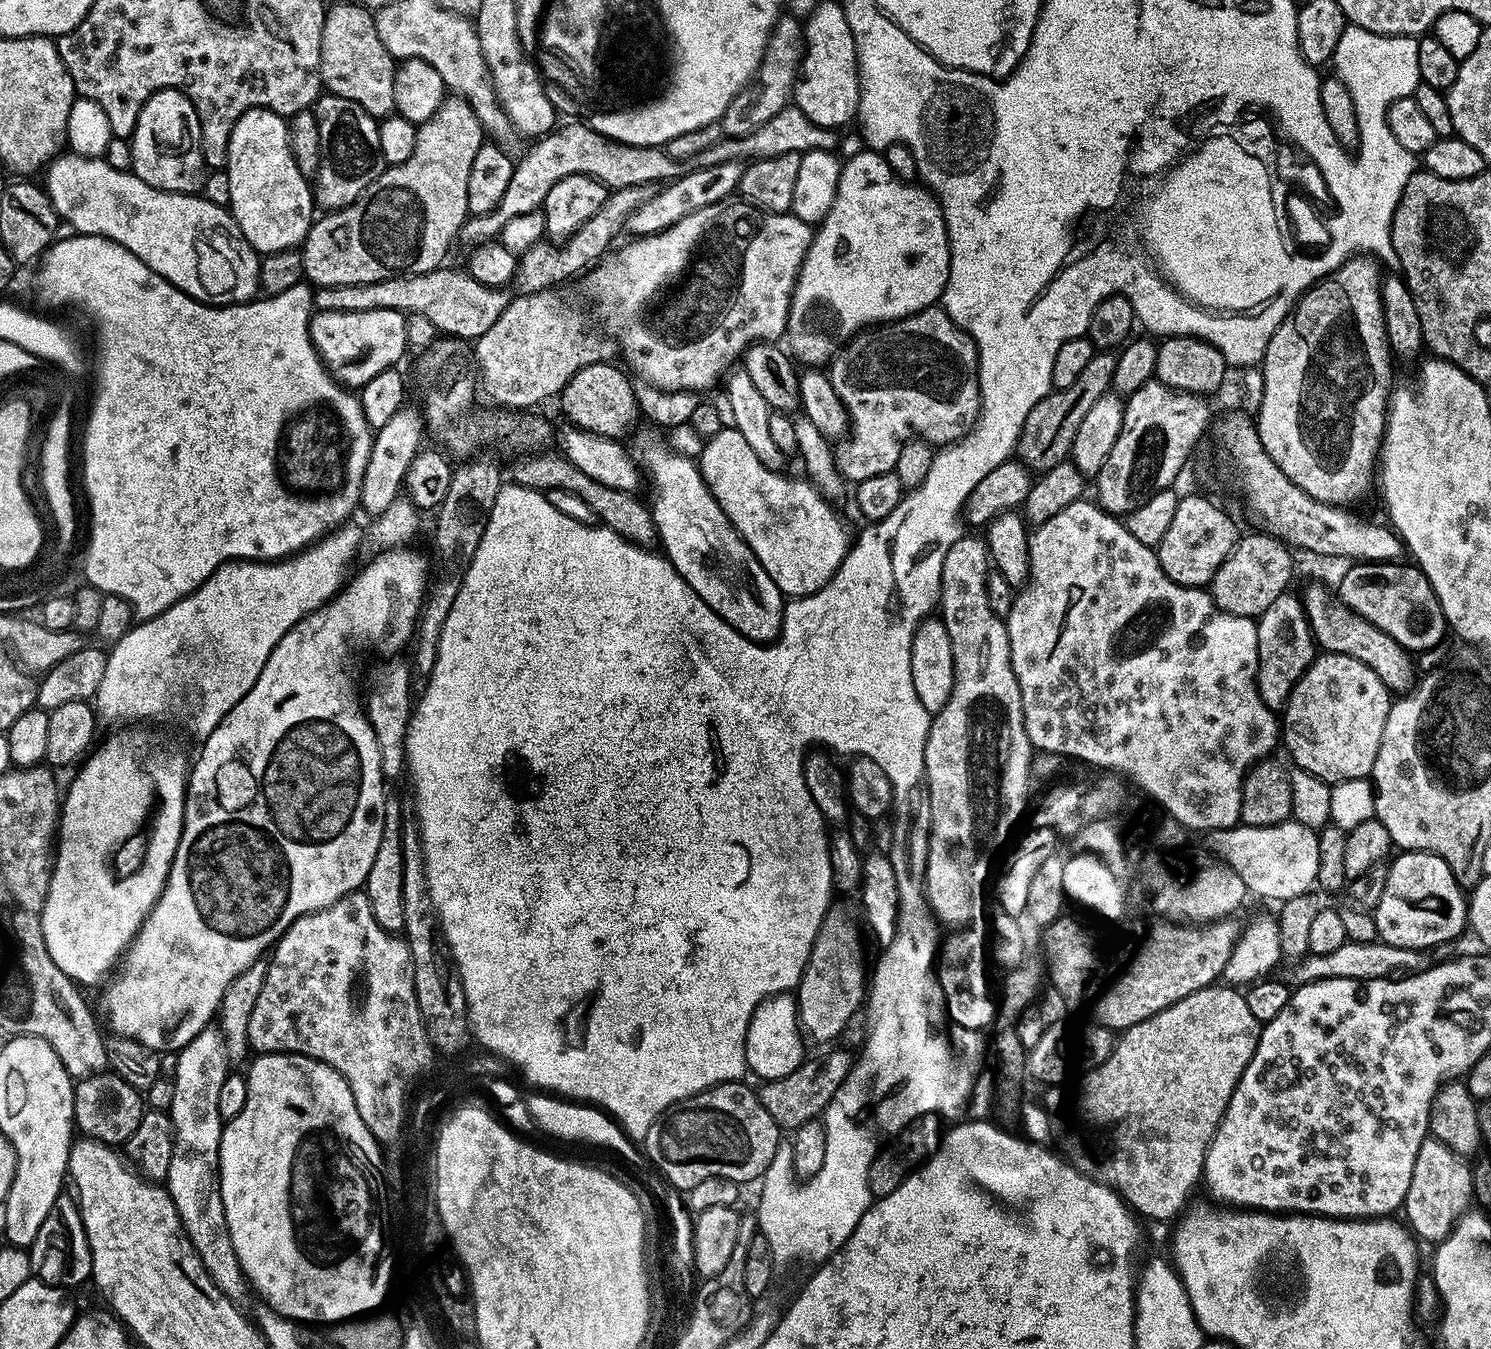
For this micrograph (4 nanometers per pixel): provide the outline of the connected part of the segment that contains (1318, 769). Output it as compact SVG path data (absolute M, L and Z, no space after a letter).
M1321 655L1312 663L1312 667L1291 689L1292 697L1288 700L1288 713L1282 716L1282 744L1292 755L1292 764L1308 771L1314 778L1335 786L1351 780L1369 779L1378 762L1378 750L1382 746L1381 725L1385 713L1372 712L1371 680L1374 673L1358 658L1349 656Z

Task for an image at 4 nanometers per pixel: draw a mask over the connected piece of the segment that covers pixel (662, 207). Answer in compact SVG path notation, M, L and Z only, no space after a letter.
M736 161L718 167L691 171L682 179L667 185L665 187L667 189L657 193L654 199L641 205L639 211L628 220L627 233L634 234L633 237L636 238L659 235L666 229L672 228L682 218L689 217L690 214L696 213L700 209L716 205L720 201L731 199L739 189L741 179L744 177L744 169L745 165Z

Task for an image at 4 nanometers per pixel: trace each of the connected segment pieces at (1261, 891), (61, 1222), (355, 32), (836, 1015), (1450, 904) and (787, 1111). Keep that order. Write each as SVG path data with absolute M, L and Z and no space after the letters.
M1295 822L1280 824L1276 828L1237 826L1211 833L1210 840L1211 851L1236 871L1253 897L1265 896L1268 900L1287 902L1309 895L1317 887L1320 837L1314 829Z
M71 1195L61 1196L55 1210L38 1230L38 1238L30 1249L35 1279L49 1288L71 1290L92 1280L92 1251L86 1226L80 1217L80 1205Z
M336 4L327 9L322 34L320 78L331 95L341 96L366 110L377 121L396 112L394 82L398 64L378 36L376 17L360 4Z
M838 906L833 907L822 922L822 930L816 939L808 969L800 979L798 989L798 1007L800 1010L800 1027L809 1037L813 1036L820 1044L842 1035L855 1016L856 1011L866 1004L866 980L864 984L864 948L860 945L860 932L856 924Z
M1415 850L1405 851L1400 854L1400 857L1396 861L1391 861L1390 867L1388 868L1388 881L1386 882L1386 894L1382 894L1382 902L1378 902L1376 911L1374 913L1374 919L1376 919L1376 932L1381 941L1395 948L1409 948L1411 952L1419 952L1421 954L1427 953L1427 948L1440 948L1443 944L1448 944L1451 940L1459 938L1463 932L1466 932L1468 928L1468 900L1460 893L1460 884L1458 881L1457 873L1450 870L1450 866L1442 858L1438 858L1432 852L1417 852Z
M838 1050L825 1060L824 1066L810 1060L803 1068L795 1071L794 1074L787 1075L786 1078L763 1083L760 1086L762 1088L758 1090L758 1095L763 1108L774 1118L775 1124L781 1128L781 1131L795 1132L825 1115L838 1090L848 1080L853 1067L853 1056Z

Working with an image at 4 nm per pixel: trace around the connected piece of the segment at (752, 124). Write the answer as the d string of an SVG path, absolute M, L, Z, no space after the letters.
M791 14L781 15L754 83L736 96L730 110L726 110L722 121L725 137L741 140L743 136L754 134L754 130L766 126L766 122L772 118L778 118L778 114L782 114L782 110L793 103L805 51L804 24Z

